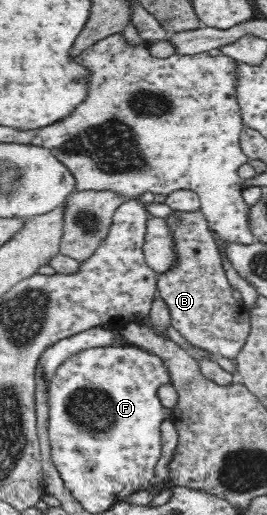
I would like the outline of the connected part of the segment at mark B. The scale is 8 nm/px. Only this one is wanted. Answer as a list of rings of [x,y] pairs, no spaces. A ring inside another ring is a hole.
[[[173,210],[170,216],[166,216],[165,220],[170,233],[172,233],[176,262],[174,262],[174,266],[170,270],[158,274],[158,297],[152,304],[150,316],[144,326],[152,329],[152,332],[156,333],[156,336],[162,337],[162,339],[169,339],[169,329],[172,326],[184,338],[188,339],[192,345],[219,356],[234,359],[251,332],[250,309],[243,302],[239,302],[232,297],[233,288],[229,285],[228,279],[226,279],[218,248],[214,243],[215,232],[212,231],[210,222],[208,222],[202,210],[192,212]]]

